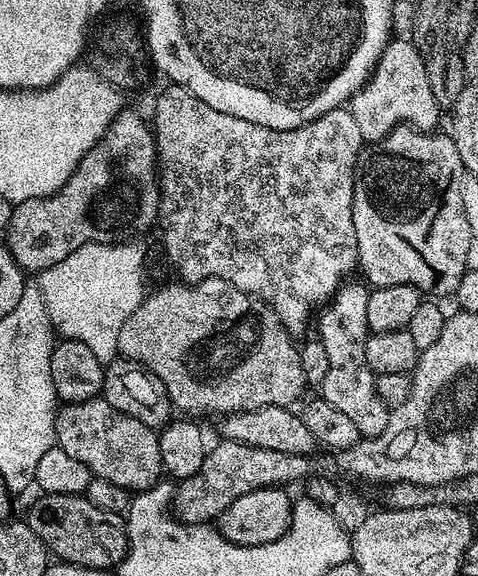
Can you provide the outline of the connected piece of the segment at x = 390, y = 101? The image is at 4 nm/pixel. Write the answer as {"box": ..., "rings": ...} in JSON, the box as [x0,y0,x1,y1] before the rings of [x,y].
{"box":[350,37,442,145],"rings":[[[393,37],[388,40],[382,57],[376,62],[368,82],[352,96],[350,110],[358,124],[358,133],[365,144],[371,145],[385,139],[401,125],[411,125],[417,131],[435,132],[440,123],[442,109],[434,101],[434,89],[430,89],[430,77],[426,77],[426,61],[418,53],[411,38]]]}

